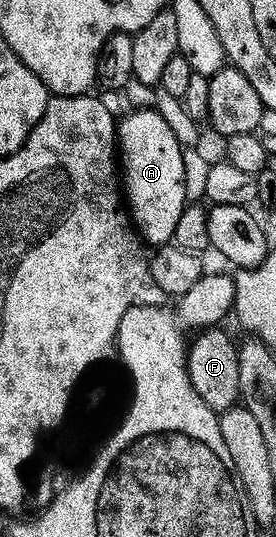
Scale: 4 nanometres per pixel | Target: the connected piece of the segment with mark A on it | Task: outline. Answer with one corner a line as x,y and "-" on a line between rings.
135,110
118,119
117,158
121,163
121,190
131,224
148,247
166,246
174,239
177,220
181,220
181,212
189,205
183,151
174,128
155,110

